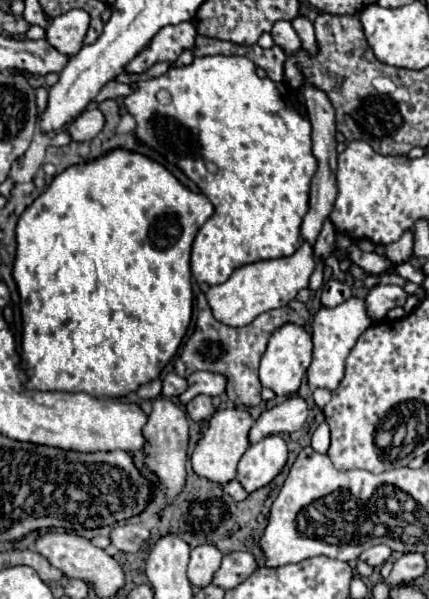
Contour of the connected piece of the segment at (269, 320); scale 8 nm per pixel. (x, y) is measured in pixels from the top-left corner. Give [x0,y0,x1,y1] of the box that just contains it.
[175,294,309,408]

